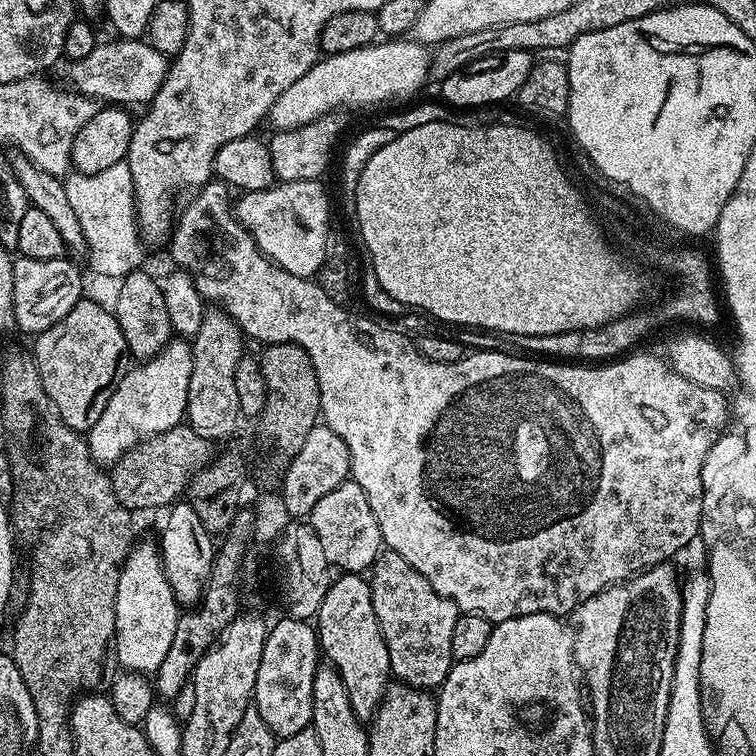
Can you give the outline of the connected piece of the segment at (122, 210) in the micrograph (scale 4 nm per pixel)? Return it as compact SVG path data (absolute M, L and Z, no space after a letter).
M127 161L115 163L107 170L94 175L71 173L64 183L70 206L81 223L87 242L87 263L104 278L120 280L139 269L142 263L143 241L136 220L136 199L133 196L133 179Z

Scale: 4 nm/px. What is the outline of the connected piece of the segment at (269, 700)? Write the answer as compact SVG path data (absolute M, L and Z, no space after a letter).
M283 619L269 627L262 650L262 662L258 662L258 678L252 691L254 707L258 710L258 714L262 714L262 722L270 726L270 730L277 738L298 734L311 725L314 710L314 674L322 660L317 629L306 620Z

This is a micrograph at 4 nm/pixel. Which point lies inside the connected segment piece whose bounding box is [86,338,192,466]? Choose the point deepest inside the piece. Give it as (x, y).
(149, 400)

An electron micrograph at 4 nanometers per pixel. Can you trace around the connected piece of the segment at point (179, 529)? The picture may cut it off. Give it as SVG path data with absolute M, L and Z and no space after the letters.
M177 502L171 505L168 524L159 531L159 534L158 548L164 561L166 582L170 582L170 590L174 592L176 603L181 606L199 604L212 573L213 533L208 532L206 526L202 526L202 522L198 522L198 514L194 514L191 504Z

